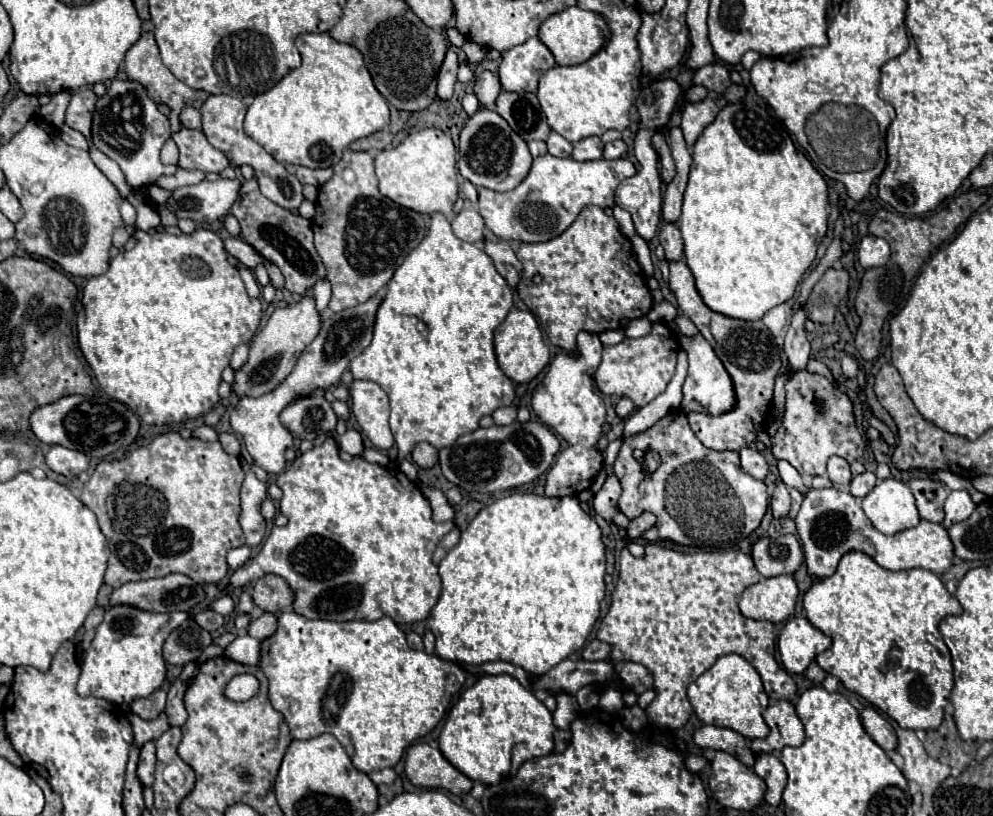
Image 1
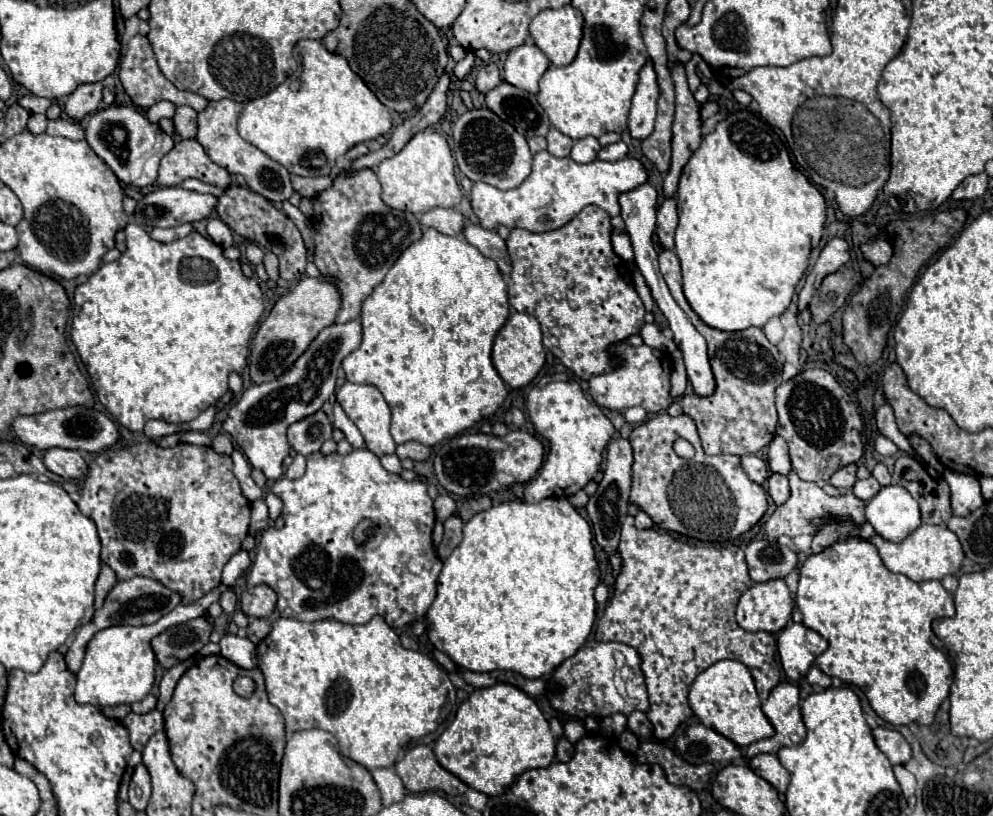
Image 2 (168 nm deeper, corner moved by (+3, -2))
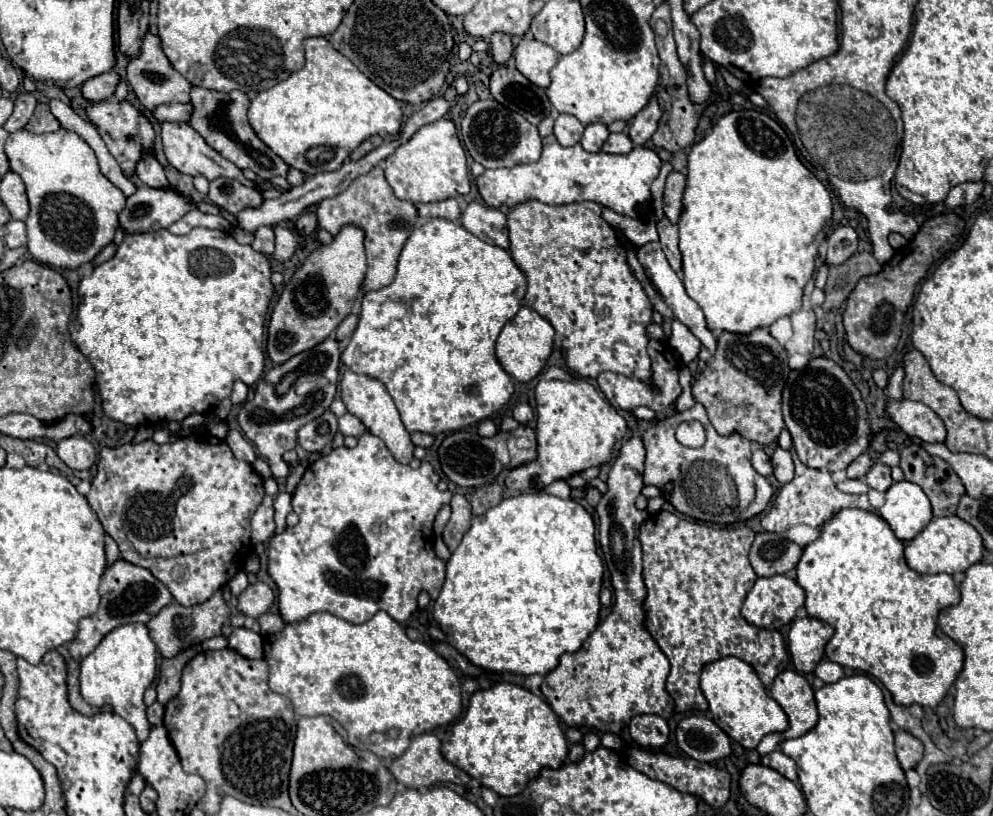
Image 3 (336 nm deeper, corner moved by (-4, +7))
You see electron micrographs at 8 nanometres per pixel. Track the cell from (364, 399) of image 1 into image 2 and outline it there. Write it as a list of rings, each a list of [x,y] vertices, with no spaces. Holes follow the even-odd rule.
[[[344,383],[336,393],[336,401],[360,429],[372,453],[382,457],[396,451],[396,443],[390,435],[390,407],[374,385]]]

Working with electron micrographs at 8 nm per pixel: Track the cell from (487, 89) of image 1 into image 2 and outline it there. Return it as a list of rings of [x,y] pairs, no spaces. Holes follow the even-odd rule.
[[[488,63],[486,67],[482,67],[476,75],[476,89],[480,93],[488,93],[490,89],[494,89],[500,83],[500,71],[496,63]]]

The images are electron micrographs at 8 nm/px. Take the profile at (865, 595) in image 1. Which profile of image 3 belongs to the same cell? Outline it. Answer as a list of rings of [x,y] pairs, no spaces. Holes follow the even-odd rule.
[[[847,508],[835,514],[821,528],[819,538],[803,550],[797,564],[797,582],[805,590],[805,608],[809,616],[825,620],[835,628],[825,648],[831,662],[877,678],[891,692],[897,706],[919,704],[923,708],[935,708],[945,698],[963,668],[963,650],[943,632],[939,638],[937,614],[945,606],[959,604],[959,588],[949,574],[931,576],[911,570],[903,556],[903,542],[891,532],[881,516],[859,508]]]

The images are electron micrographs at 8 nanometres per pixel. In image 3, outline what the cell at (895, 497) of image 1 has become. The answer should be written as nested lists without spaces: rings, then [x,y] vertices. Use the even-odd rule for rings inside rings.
[[[907,480],[893,482],[885,492],[885,504],[879,516],[891,526],[901,542],[913,540],[933,518],[931,504],[925,492]]]

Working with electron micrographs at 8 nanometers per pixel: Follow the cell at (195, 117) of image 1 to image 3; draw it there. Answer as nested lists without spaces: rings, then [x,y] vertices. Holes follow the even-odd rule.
[[[161,104],[153,114],[159,122],[187,122],[191,120],[193,104]]]

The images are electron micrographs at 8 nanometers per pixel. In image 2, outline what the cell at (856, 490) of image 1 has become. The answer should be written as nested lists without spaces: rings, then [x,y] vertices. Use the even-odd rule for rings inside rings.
[[[872,475],[864,481],[856,481],[856,485],[852,489],[852,493],[862,501],[870,501],[878,491],[880,491],[880,483]]]

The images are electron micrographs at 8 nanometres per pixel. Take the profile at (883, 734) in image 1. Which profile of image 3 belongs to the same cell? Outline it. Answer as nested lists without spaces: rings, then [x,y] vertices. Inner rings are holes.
[[[897,730],[895,732],[895,752],[897,752],[897,760],[901,762],[903,770],[915,768],[917,762],[923,758],[923,742],[911,736],[909,732]]]

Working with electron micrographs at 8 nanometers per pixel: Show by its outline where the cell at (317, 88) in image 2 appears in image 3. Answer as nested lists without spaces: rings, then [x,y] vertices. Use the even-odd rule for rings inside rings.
[[[323,36],[303,40],[307,62],[299,72],[257,94],[249,106],[255,134],[291,168],[315,176],[337,170],[343,160],[373,134],[397,134],[401,108],[393,96],[373,84]]]

